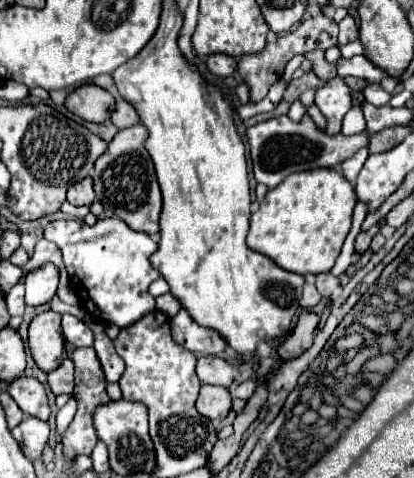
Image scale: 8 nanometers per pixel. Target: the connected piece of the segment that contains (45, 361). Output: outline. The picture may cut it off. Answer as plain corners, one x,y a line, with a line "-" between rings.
41,312
29,324
29,348
35,364
43,372
53,372
65,358
65,340
61,336
61,314

